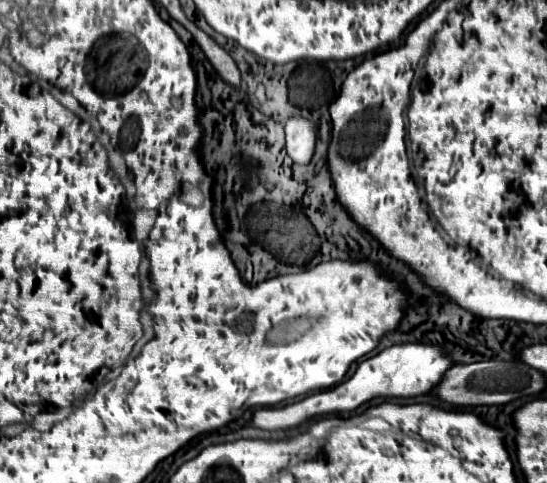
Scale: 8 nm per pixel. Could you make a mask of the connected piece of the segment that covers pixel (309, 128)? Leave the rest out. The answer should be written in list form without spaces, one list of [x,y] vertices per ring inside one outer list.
[[[293,117],[285,123],[287,153],[295,163],[309,163],[315,147],[315,125],[307,119]]]

